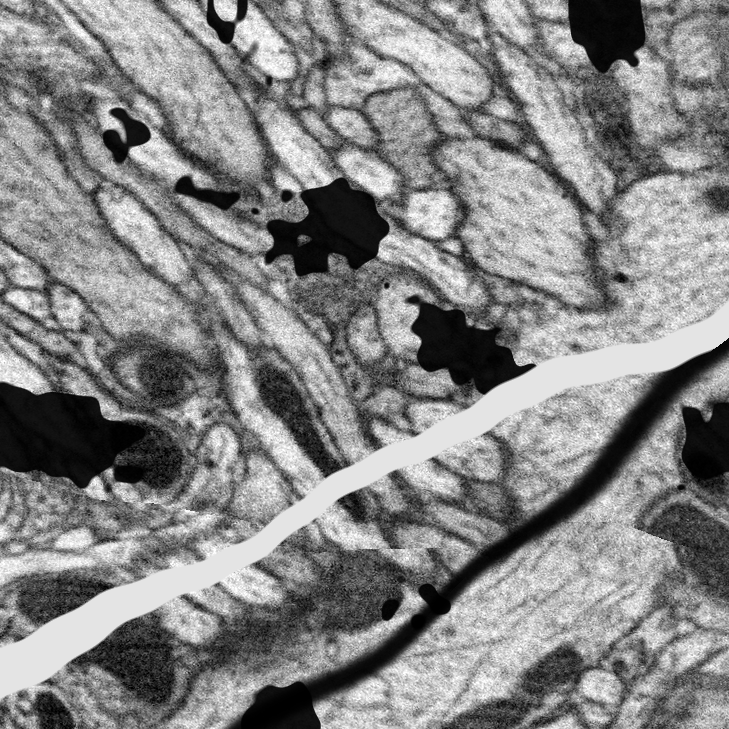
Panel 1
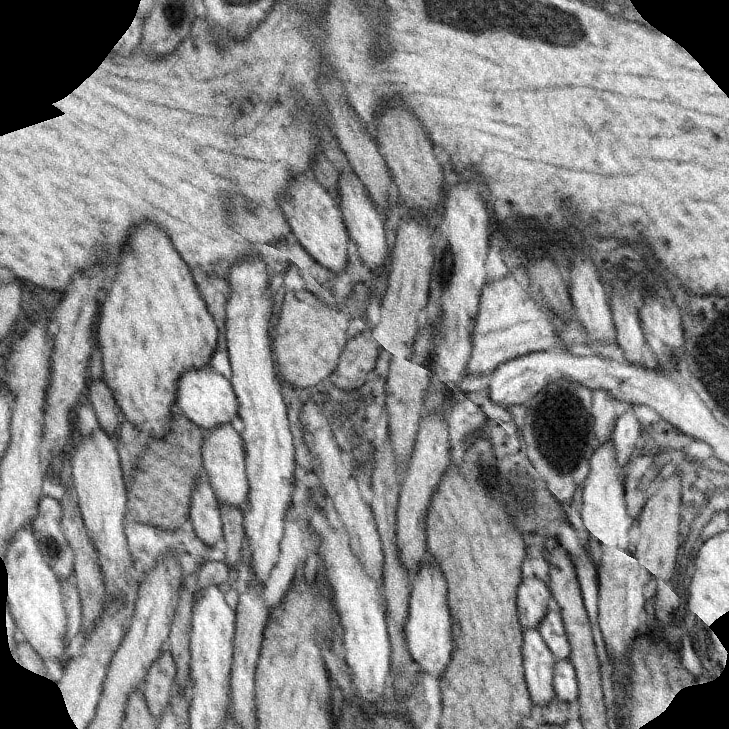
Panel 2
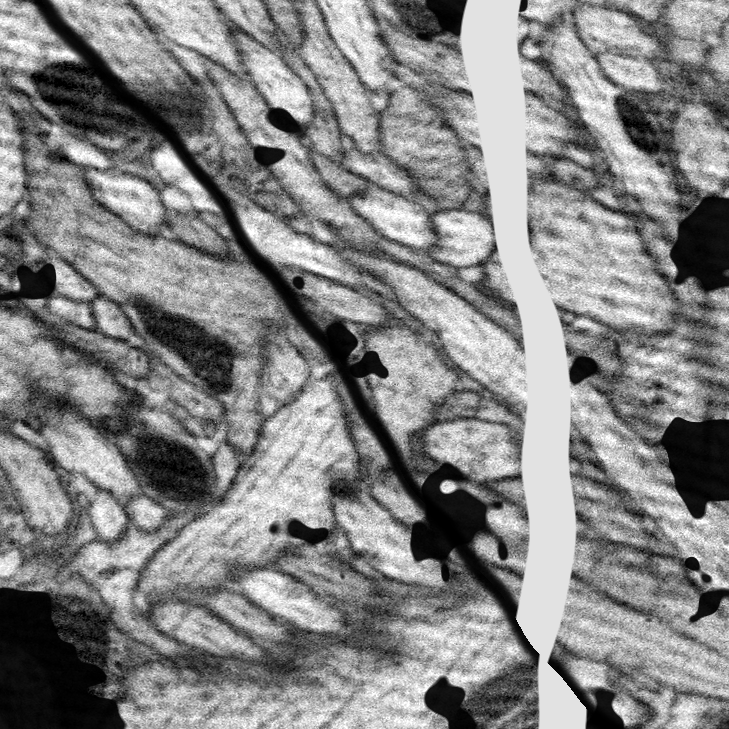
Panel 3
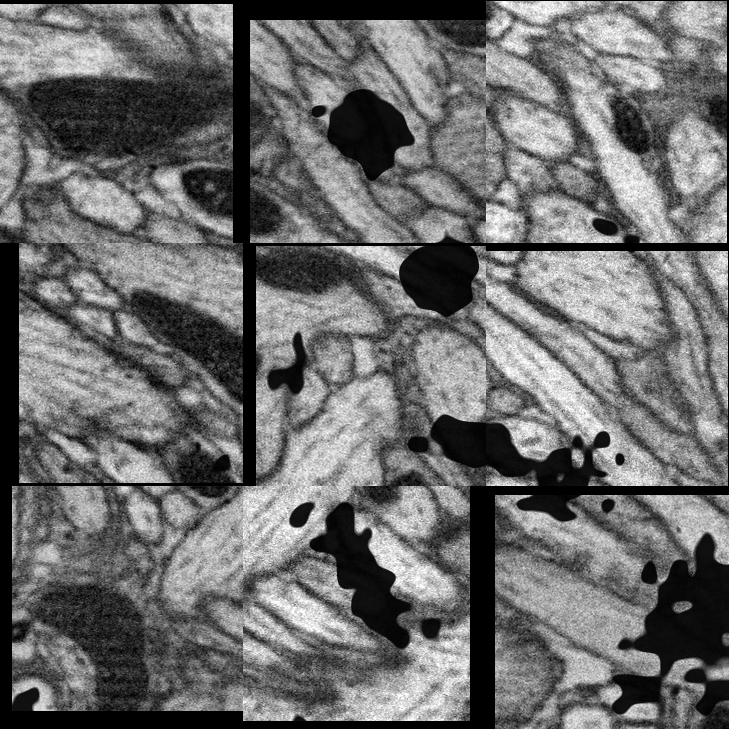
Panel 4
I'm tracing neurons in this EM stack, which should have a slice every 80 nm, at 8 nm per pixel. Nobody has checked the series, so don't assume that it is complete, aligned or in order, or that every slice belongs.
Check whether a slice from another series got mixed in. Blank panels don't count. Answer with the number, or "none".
none

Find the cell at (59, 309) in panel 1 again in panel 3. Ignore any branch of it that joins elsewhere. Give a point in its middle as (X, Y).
(108, 319)

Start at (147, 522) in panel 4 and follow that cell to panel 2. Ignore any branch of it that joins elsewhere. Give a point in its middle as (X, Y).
(626, 435)

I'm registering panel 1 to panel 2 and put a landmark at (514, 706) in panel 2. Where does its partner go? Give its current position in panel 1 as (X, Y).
(12, 223)

